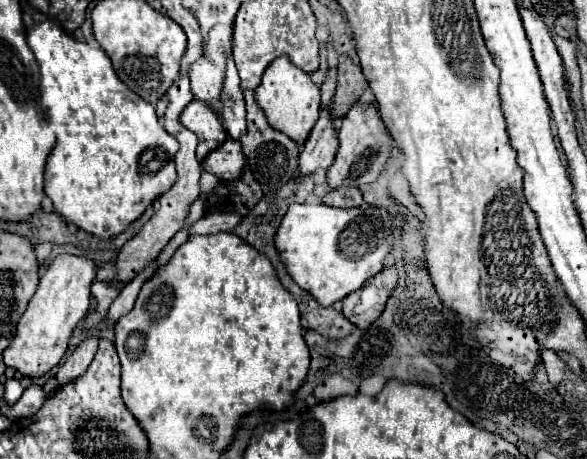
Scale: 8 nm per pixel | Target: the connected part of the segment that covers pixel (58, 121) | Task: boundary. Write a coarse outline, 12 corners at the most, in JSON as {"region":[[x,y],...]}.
{"region":[[28,30],[60,130],[44,192],[98,238],[176,182],[178,140],[104,50]]}

